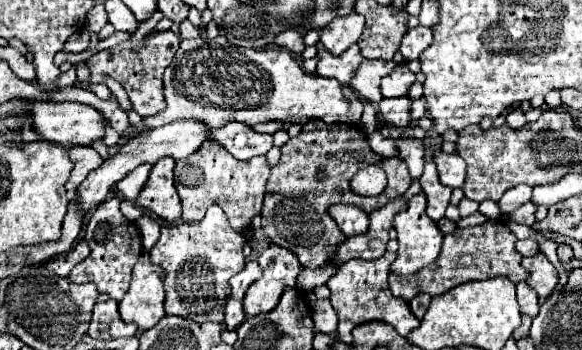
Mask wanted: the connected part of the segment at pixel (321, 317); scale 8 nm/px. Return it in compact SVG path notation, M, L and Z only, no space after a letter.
M329 299L315 301L313 305L313 333L335 333L337 331L337 315L329 303Z

